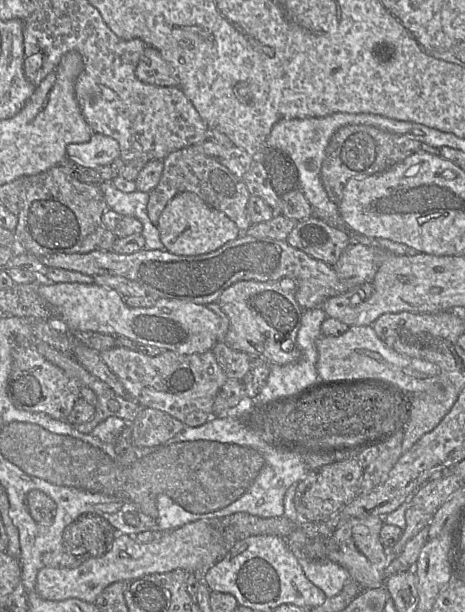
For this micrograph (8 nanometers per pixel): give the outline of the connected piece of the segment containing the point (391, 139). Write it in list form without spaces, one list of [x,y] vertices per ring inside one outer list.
[[[346,125],[339,128],[329,141],[321,168],[321,182],[329,199],[338,205],[349,179],[381,173],[417,152],[438,154],[439,149],[373,126]]]

